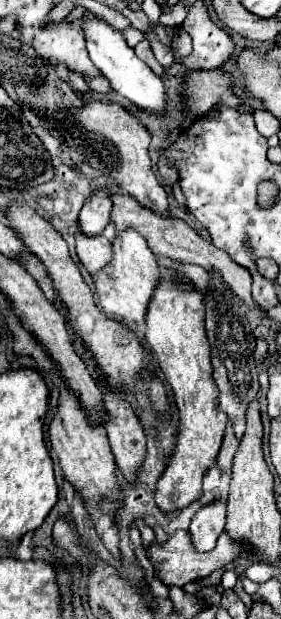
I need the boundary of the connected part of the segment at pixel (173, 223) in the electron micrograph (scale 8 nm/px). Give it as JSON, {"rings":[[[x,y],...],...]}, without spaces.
{"rings":[[[114,194],[112,202],[114,202],[114,206],[112,206],[112,222],[114,222],[118,234],[120,234],[120,230],[134,228],[138,234],[142,234],[146,238],[150,250],[156,256],[168,256],[168,258],[172,258],[176,262],[182,262],[182,264],[198,264],[198,266],[206,268],[210,274],[220,276],[244,304],[248,304],[250,308],[258,308],[252,302],[252,290],[250,290],[252,288],[252,276],[240,264],[232,262],[232,258],[224,250],[216,248],[210,240],[206,240],[198,232],[194,232],[184,220],[180,220],[180,218],[162,218],[162,216],[146,210],[144,206],[140,206],[130,196]]]}

